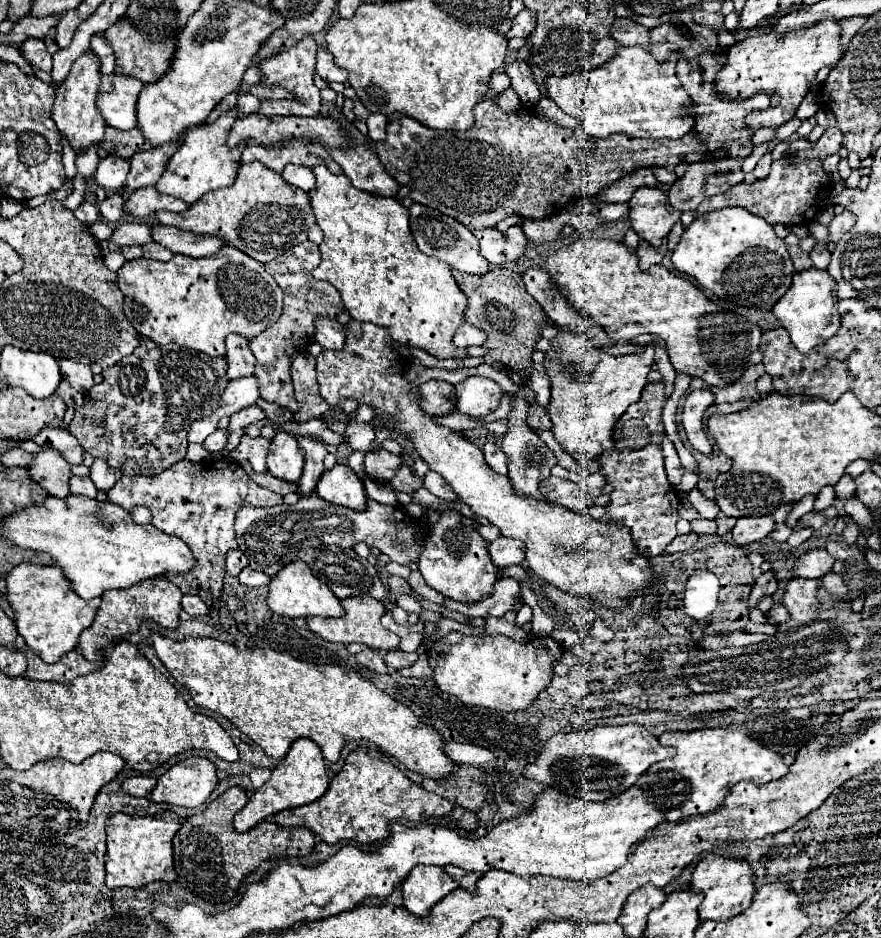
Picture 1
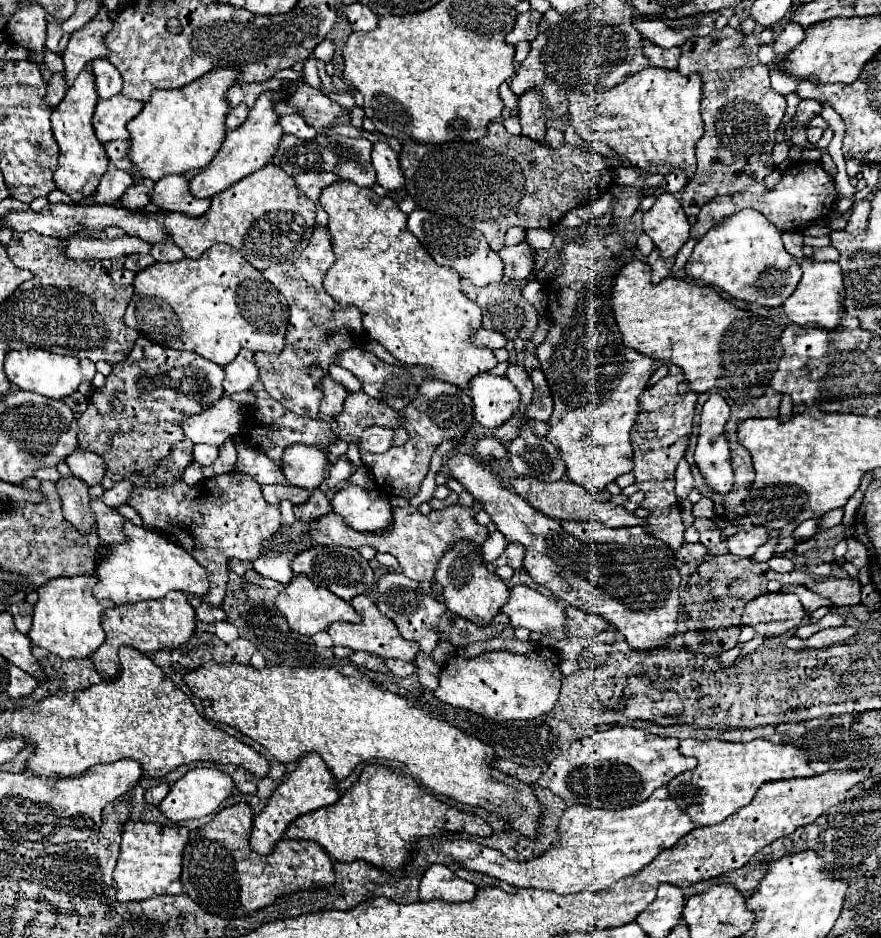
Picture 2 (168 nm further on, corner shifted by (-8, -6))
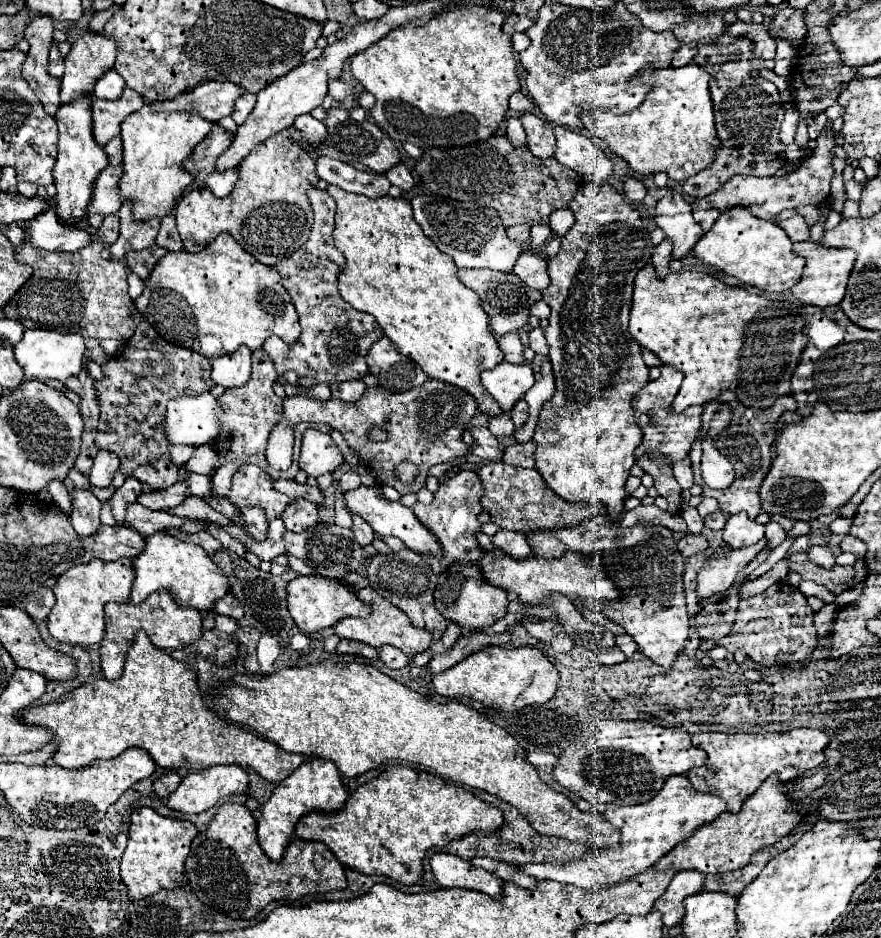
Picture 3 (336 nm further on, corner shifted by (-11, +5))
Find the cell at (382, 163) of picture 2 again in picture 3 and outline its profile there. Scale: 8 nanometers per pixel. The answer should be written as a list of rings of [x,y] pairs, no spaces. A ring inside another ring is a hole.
[[[403,162],[397,164],[397,166],[393,166],[391,172],[387,172],[385,176],[389,178],[389,182],[391,182],[393,186],[399,186],[399,188],[405,190],[405,192],[409,192],[409,190],[413,188],[413,176],[409,174],[409,170],[407,170],[407,166],[405,166]]]

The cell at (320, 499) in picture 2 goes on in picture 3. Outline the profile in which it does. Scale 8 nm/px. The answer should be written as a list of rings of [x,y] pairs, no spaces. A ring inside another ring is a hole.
[[[299,500],[299,502],[293,502],[291,506],[287,506],[283,510],[281,520],[283,520],[287,530],[303,532],[303,530],[307,530],[307,528],[311,528],[311,526],[315,526],[319,522],[317,512],[319,512],[317,506],[313,506],[307,500]],[[285,518],[287,518],[287,522],[285,522]]]

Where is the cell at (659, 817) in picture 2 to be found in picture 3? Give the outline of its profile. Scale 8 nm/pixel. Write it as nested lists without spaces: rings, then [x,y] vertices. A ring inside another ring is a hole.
[[[671,776],[663,790],[649,800],[647,804],[639,806],[617,806],[609,804],[605,806],[605,818],[615,824],[621,830],[621,850],[615,852],[611,848],[607,850],[595,850],[593,854],[569,862],[569,864],[559,864],[559,862],[541,862],[541,864],[527,864],[519,866],[525,874],[537,878],[537,880],[555,880],[563,884],[575,884],[587,890],[603,890],[605,886],[613,886],[621,880],[627,880],[631,876],[637,876],[651,868],[661,856],[665,856],[669,850],[673,850],[679,842],[687,840],[697,828],[703,824],[711,824],[717,820],[723,812],[729,812],[727,806],[723,804],[723,798],[715,794],[703,794],[697,792],[691,782],[687,782],[687,776]]]

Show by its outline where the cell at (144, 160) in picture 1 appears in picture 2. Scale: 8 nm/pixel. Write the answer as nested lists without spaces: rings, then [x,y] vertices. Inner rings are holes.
[[[142,179],[142,181],[134,183],[132,187],[128,187],[126,195],[122,197],[124,207],[136,211],[136,209],[142,209],[144,205],[148,205],[148,201],[150,201],[150,193],[152,193],[152,187],[154,187],[154,183],[148,181],[148,179]]]

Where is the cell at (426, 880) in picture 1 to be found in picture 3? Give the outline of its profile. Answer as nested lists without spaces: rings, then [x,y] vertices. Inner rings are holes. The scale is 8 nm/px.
[[[437,852],[431,858],[431,868],[443,888],[467,888],[489,894],[495,900],[503,898],[503,880],[487,870],[471,866],[471,862],[461,860],[459,856]]]

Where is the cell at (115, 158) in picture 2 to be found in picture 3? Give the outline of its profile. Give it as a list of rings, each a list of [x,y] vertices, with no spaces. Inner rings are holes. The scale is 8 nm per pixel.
[[[117,136],[115,140],[107,142],[107,146],[105,146],[105,152],[107,152],[109,164],[111,164],[111,166],[119,166],[119,164],[121,164],[121,156],[123,156],[123,148],[121,148],[121,138]]]

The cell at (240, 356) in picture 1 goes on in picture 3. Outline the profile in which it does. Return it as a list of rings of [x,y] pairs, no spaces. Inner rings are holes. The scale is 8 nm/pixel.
[[[239,348],[233,354],[211,360],[211,380],[223,388],[241,388],[251,374],[251,352]]]

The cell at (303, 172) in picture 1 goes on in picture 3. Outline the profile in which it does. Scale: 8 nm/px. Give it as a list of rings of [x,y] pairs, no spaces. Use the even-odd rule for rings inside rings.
[[[321,156],[317,160],[317,176],[323,178],[327,184],[341,186],[347,192],[365,194],[369,198],[385,196],[391,188],[391,182],[383,174],[357,170],[349,164],[343,164],[343,162],[327,158],[327,156]]]

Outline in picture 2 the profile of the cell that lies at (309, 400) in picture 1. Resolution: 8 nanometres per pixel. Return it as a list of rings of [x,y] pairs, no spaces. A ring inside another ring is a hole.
[[[324,377],[320,381],[320,387],[322,387],[322,401],[320,401],[320,413],[322,415],[340,415],[342,413],[342,405],[344,405],[344,399],[348,395],[348,391],[344,389],[344,385],[336,383],[332,377]]]

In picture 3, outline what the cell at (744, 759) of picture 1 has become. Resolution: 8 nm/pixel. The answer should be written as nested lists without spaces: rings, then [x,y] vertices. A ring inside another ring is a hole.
[[[795,728],[783,734],[721,734],[707,732],[695,734],[693,744],[707,752],[707,764],[693,768],[687,778],[693,788],[705,794],[717,794],[727,802],[731,812],[741,812],[743,802],[767,780],[771,774],[779,776],[779,782],[791,782],[801,778],[807,770],[825,762],[823,750],[829,744],[829,736],[815,728]]]

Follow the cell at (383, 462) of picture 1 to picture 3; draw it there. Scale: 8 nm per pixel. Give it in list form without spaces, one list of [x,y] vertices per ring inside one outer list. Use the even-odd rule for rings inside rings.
[[[427,380],[423,386],[399,394],[387,392],[383,388],[367,388],[367,392],[357,402],[343,402],[337,398],[321,402],[317,398],[295,394],[283,398],[283,418],[271,430],[265,448],[265,458],[271,468],[285,472],[292,464],[293,428],[301,422],[325,422],[337,432],[341,432],[349,448],[365,462],[365,466],[375,472],[375,478],[381,484],[389,484],[401,494],[419,492],[425,486],[425,478],[429,476],[431,466],[441,462],[453,462],[455,458],[461,458],[469,452],[461,434],[475,412],[477,402],[473,400],[473,396],[469,396],[461,388],[439,380]],[[373,426],[383,428],[389,438],[385,442],[371,440],[369,430]],[[403,460],[411,460],[419,468],[419,476],[407,488],[391,474],[393,468]]]

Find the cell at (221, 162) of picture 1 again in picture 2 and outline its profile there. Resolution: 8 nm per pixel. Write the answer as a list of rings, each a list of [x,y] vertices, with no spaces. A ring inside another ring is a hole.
[[[282,93],[260,95],[256,99],[256,105],[250,109],[250,115],[246,117],[246,121],[238,129],[226,129],[226,139],[224,139],[220,151],[216,153],[216,157],[204,169],[200,169],[190,181],[190,193],[194,197],[198,197],[198,199],[214,197],[216,193],[226,191],[236,181],[244,179],[246,175],[254,173],[256,169],[264,167],[270,161],[270,157],[276,153],[280,137],[282,137],[282,129],[278,125],[278,115],[274,113],[274,105],[282,99],[284,99]]]

